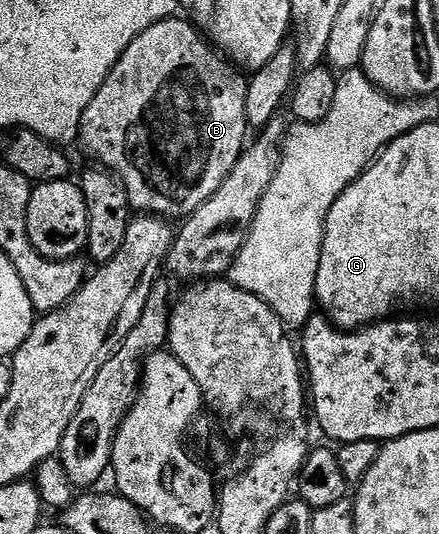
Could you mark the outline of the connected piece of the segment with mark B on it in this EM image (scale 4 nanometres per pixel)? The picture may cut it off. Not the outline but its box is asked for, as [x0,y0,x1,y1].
[80,19,248,218]

